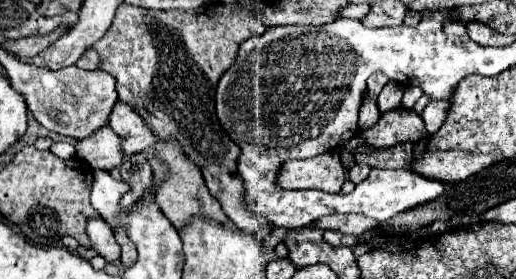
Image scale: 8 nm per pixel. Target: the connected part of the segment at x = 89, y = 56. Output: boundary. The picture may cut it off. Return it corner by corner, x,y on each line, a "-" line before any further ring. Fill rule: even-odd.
87,50
79,60
77,60
77,66
83,68
83,70
97,70
99,66
99,56
91,50

